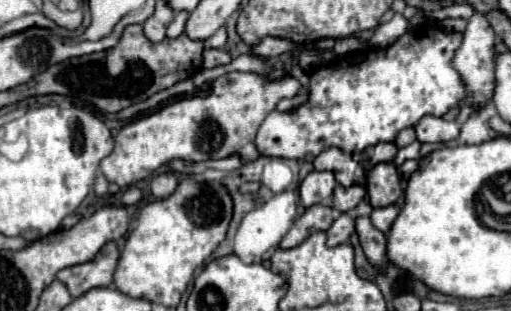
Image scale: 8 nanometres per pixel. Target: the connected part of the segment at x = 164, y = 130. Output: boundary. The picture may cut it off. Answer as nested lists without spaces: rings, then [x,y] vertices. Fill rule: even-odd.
[[[231,71],[215,79],[215,89],[207,97],[189,97],[169,103],[151,115],[143,115],[127,123],[115,135],[113,151],[101,161],[101,173],[107,181],[119,187],[129,187],[171,159],[183,161],[209,161],[225,159],[237,153],[243,161],[253,161],[259,155],[255,135],[267,113],[285,97],[293,97],[301,83],[285,75],[283,79],[263,79],[255,73]]]

